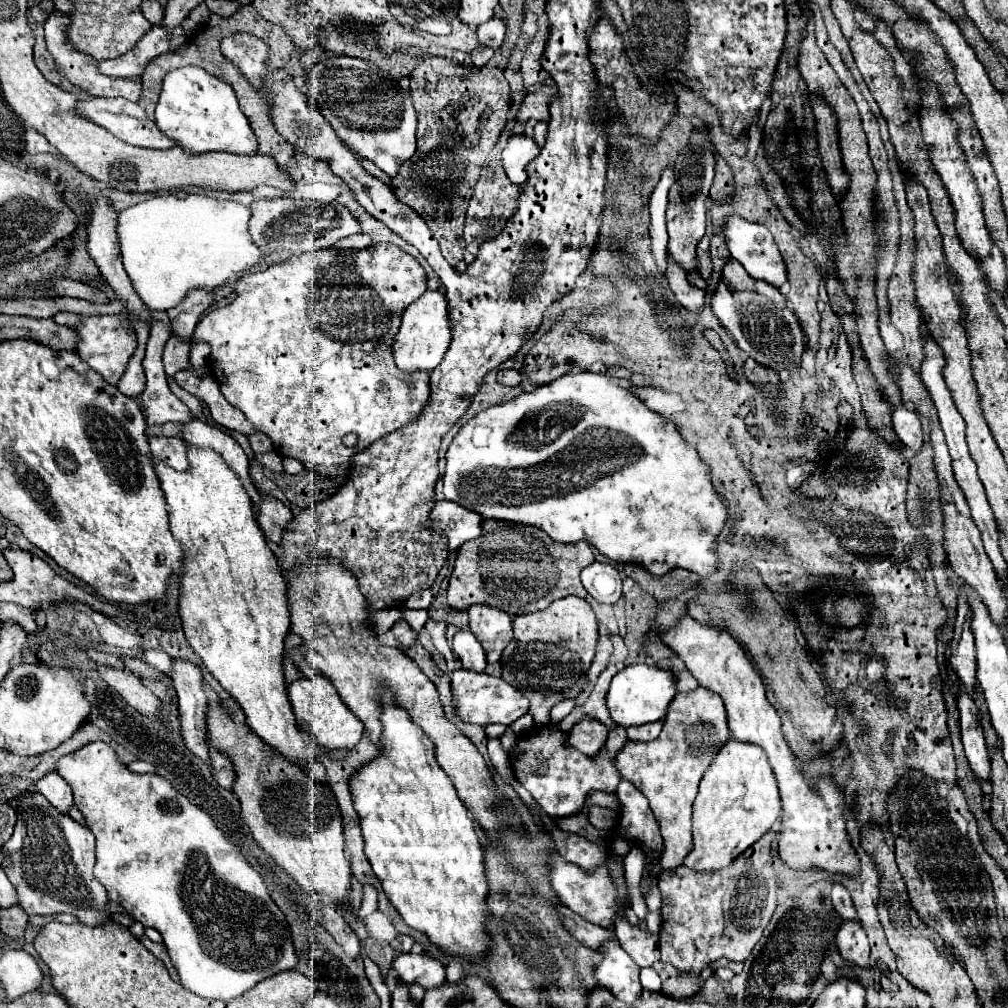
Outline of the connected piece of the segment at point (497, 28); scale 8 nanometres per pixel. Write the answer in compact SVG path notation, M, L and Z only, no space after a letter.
M494 17L492 21L486 21L484 25L480 25L476 33L478 33L478 43L482 47L490 47L490 49L498 51L502 47L502 41L504 41L506 25L500 17Z

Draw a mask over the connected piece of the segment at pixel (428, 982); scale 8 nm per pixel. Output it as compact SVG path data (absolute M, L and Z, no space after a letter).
M400 953L394 959L392 969L398 981L408 985L420 983L424 989L438 987L446 981L444 965L428 953Z

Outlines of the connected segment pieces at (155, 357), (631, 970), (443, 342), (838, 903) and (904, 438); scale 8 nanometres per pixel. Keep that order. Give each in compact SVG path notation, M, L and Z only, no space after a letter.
M158 321L150 329L150 339L146 343L146 357L144 357L144 371L146 371L146 389L142 393L144 401L144 415L148 425L162 425L168 421L188 423L196 419L186 403L182 403L166 385L164 367L162 367L162 349L170 339L168 327Z
M616 937L602 941L598 951L602 955L602 961L594 967L594 979L598 981L598 985L606 987L616 999L634 1003L644 991L638 979L640 967L620 947Z
M428 289L402 315L402 325L392 345L394 361L398 369L404 373L434 371L434 367L442 363L442 357L448 347L450 347L450 317L446 297L440 289Z
M834 883L832 885L832 905L840 913L842 919L856 917L854 905L852 905L852 899L850 899L850 893L848 893L848 889L842 883Z
M902 403L892 407L892 423L898 439L914 453L922 451L922 425L914 411L906 409Z

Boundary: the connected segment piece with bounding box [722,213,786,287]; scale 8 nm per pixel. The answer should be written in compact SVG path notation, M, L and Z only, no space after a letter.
M736 213L726 215L724 223L722 223L722 235L726 239L728 251L730 255L740 261L744 265L744 269L754 277L754 279L762 279L774 287L780 287L786 281L786 265L782 261L782 255L774 243L774 237L770 235L770 231L764 225L756 225L746 221L744 217L738 217Z

